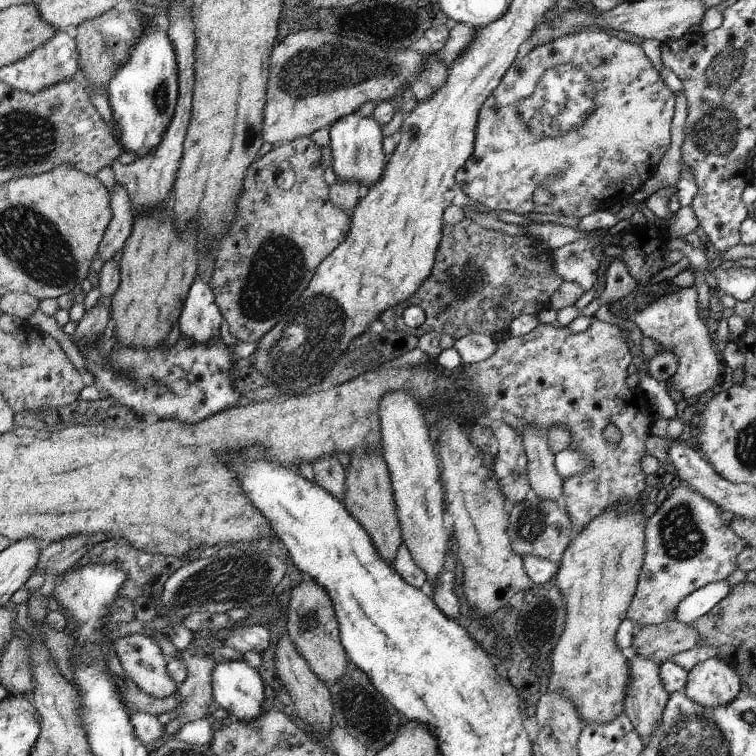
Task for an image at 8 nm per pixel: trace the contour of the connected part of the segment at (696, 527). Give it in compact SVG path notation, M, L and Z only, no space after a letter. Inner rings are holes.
M688 485L673 489L645 524L644 562L627 610L627 617L636 622L633 634L642 626L674 621L676 608L686 596L707 584L724 581L738 569L738 554L746 546L749 544L722 518L715 502Z

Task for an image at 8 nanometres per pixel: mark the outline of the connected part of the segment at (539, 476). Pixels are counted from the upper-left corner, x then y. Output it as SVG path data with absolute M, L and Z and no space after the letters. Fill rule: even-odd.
M536 426L522 430L532 495L546 500L562 501L563 480L555 468L555 456L550 452L546 433Z

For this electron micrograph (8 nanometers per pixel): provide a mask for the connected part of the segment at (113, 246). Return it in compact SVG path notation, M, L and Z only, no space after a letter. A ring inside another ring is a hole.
M118 183L118 186L112 188L110 194L112 195L113 220L108 226L105 240L101 244L101 250L98 254L100 262L112 260L116 252L123 250L126 240L132 234L136 217L132 200L130 200L130 196L128 196L124 186Z

